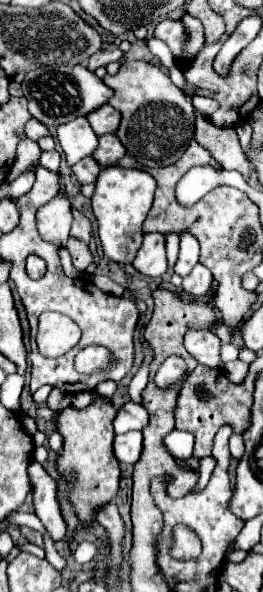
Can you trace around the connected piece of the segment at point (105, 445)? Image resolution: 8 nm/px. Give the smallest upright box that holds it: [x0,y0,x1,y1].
[58,391,120,525]

